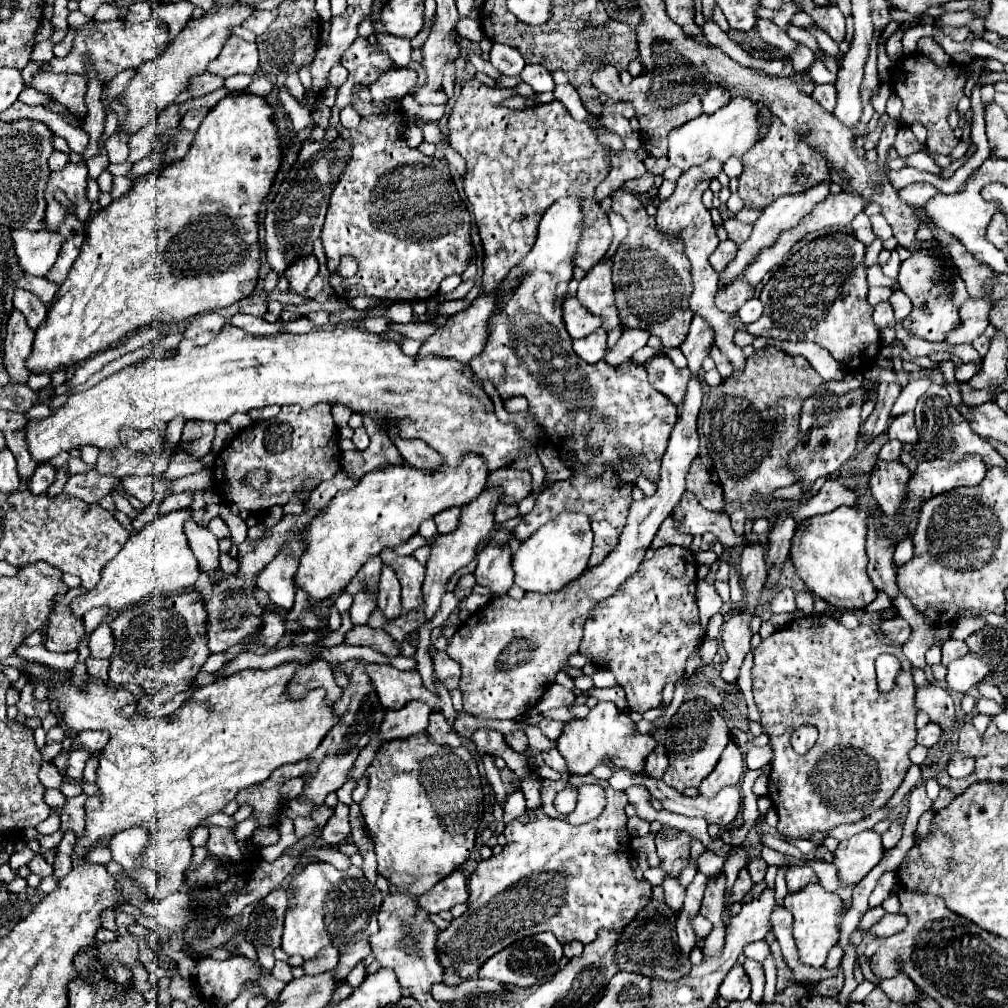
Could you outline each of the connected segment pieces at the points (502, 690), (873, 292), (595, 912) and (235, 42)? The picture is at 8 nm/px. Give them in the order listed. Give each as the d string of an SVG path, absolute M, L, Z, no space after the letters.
M694 315L691 321L687 340L681 344L681 352L685 354L691 370L691 380L687 386L687 394L681 406L681 414L677 424L673 426L667 452L661 464L661 478L657 482L657 492L651 498L633 502L627 518L627 526L615 546L613 554L605 558L595 568L585 570L583 576L569 582L569 586L561 588L553 594L535 594L527 592L523 600L493 598L485 608L473 612L463 626L447 640L447 654L461 666L459 690L463 694L463 710L477 718L517 718L533 708L543 692L555 682L555 674L561 664L577 652L583 624L593 610L595 602L607 598L617 590L617 586L637 570L643 562L643 554L655 538L661 522L671 514L677 506L681 494L685 492L685 476L689 472L691 462L699 452L699 434L697 434L697 416L703 400L703 386L699 380L699 370L703 360L709 356L709 348L715 344L713 328L707 320Z
M871 288L871 290L869 290L869 304L875 306L875 304L887 300L891 294L893 294L893 292L891 292L889 288Z
M591 778L591 784L601 784L607 792L607 806L605 812L601 812L595 820L583 824L583 826L571 826L563 820L553 820L543 814L539 808L535 814L535 820L529 818L525 812L521 818L513 820L505 828L507 844L499 856L491 856L489 860L481 860L477 870L467 880L469 888L469 900L467 900L467 912L459 918L455 918L447 930L443 930L437 936L437 956L443 970L455 970L461 978L471 978L479 972L479 968L485 964L487 958L501 952L509 944L537 934L531 928L539 928L539 932L553 932L561 944L567 942L581 942L589 944L593 938L597 938L599 928L617 930L629 924L637 910L645 906L651 898L651 888L647 880L637 880L633 868L629 866L629 846L617 842L617 834L627 834L625 822L625 806L627 796L623 792L611 790L605 780Z
M231 36L229 42L225 42L221 54L217 60L209 64L209 72L229 78L233 74L249 74L253 76L259 66L257 58L257 44L255 42L245 42L239 36Z

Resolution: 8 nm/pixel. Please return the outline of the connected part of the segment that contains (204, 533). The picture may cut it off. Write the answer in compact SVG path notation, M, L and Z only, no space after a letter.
M193 520L185 522L185 534L189 540L189 546L195 554L195 558L199 560L199 566L205 574L209 574L209 580L215 584L217 582L217 572L219 568L219 544L217 538L207 530L207 528L199 528Z

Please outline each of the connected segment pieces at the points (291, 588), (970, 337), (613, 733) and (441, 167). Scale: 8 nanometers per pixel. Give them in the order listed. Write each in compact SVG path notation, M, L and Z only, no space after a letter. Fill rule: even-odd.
M283 550L257 574L257 588L265 590L277 606L291 608L295 598L295 584L293 574L297 572L297 560Z
M987 282L985 286L985 298L977 300L977 298L969 298L969 302L965 302L965 306L961 306L961 324L951 330L945 338L947 344L957 346L957 344L971 344L977 336L981 336L985 332L985 328L989 326L989 286L991 282Z
M599 702L585 718L565 724L563 734L557 740L557 748L567 762L567 772L573 776L591 774L591 770L603 762L611 762L613 766L641 774L645 770L647 756L655 748L655 740L651 736L639 734L635 722L629 716L623 716L613 702Z
M357 38L343 54L341 64L349 70L349 78L339 88L337 100L333 104L331 126L339 130L339 134L353 144L353 158L341 176L341 182L335 186L327 218L323 224L321 240L327 254L327 268L331 272L331 286L341 300L353 300L357 296L373 296L389 302L415 302L429 300L435 296L441 278L451 274L463 274L471 264L473 244L471 244L471 224L465 202L459 198L453 178L449 174L447 162L435 156L425 156L419 150L407 146L405 140L405 122L401 120L401 104L395 102L391 106L377 108L369 84L373 84L383 72L393 68L393 60L385 56L377 46L369 44L365 38ZM361 82L363 88L359 94L353 94L355 84ZM345 106L351 106L361 114L361 122L357 128L343 128L339 122L339 112ZM343 256L353 256L359 262L359 272L353 278L341 278L335 270Z

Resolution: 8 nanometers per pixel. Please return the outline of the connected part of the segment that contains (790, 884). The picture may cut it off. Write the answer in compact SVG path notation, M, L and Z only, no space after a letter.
M791 866L785 872L785 880L787 880L787 890L789 892L799 892L809 884L817 884L817 876L809 866Z

